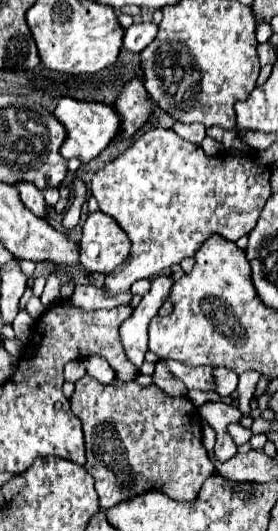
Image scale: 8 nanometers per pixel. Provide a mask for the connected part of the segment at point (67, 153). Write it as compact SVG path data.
M63 97L59 99L57 109L53 113L67 129L67 139L61 147L61 155L65 159L77 157L81 163L89 163L91 159L99 157L99 153L119 133L119 115L109 105L103 105L103 103L85 103L85 101L75 101L71 97Z

